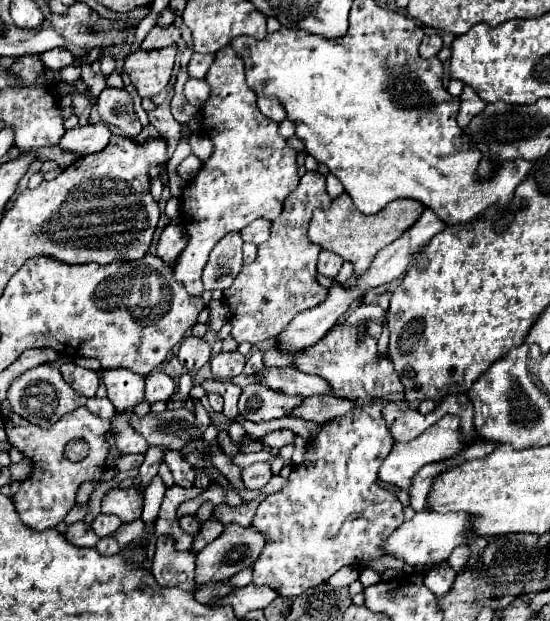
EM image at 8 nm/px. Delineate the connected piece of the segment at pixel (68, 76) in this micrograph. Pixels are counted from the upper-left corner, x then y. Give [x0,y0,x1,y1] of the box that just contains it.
[60,62,81,83]

